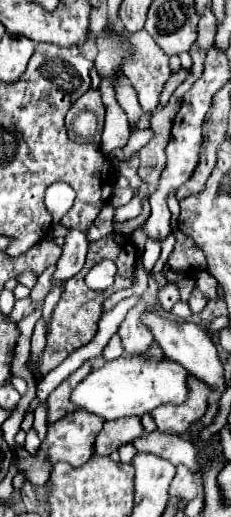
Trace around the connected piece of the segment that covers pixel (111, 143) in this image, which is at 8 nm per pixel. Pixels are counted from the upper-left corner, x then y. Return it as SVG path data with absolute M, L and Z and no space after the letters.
M101 78L99 90L103 94L103 102L107 108L107 120L105 120L105 130L103 130L103 152L113 152L117 148L123 148L129 140L129 122L127 116L123 114L121 106L115 100L115 90L113 82L109 78Z

